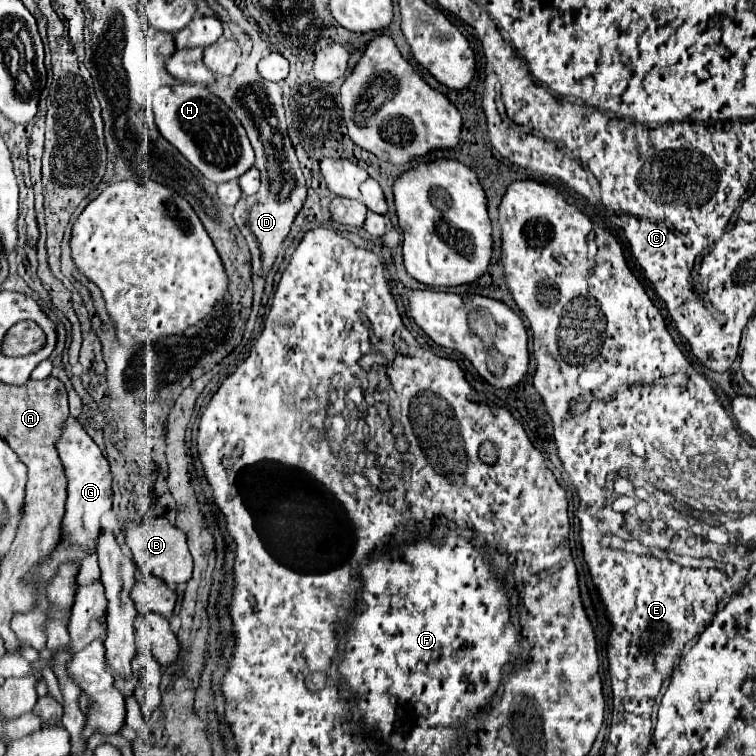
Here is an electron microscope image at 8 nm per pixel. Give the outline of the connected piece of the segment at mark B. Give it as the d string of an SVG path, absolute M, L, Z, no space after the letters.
M155 517L149 521L141 521L141 523L129 521L129 523L125 523L121 535L123 535L123 543L133 553L135 565L143 573L151 573L151 575L163 579L167 585L179 585L179 583L187 583L191 579L193 559L187 549L187 537L181 529L171 525L165 517Z

